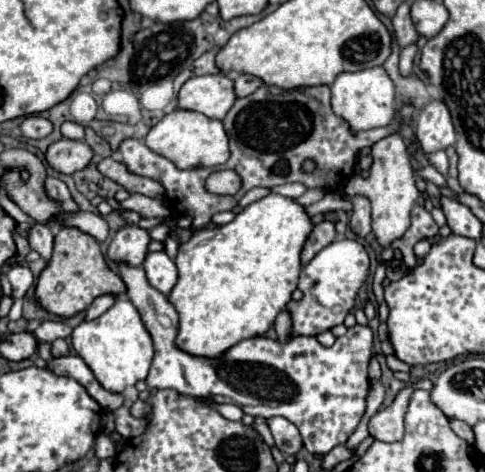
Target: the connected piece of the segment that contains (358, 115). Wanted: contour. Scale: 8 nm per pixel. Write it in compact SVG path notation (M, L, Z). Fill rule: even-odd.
M382 67L340 73L332 83L332 111L340 115L352 127L352 131L386 127L394 117L394 83Z

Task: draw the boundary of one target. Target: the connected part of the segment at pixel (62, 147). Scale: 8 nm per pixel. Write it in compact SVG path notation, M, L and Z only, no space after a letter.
M60 139L52 143L46 151L46 161L52 169L72 175L80 169L84 169L92 159L92 149L84 141L72 141L72 139Z

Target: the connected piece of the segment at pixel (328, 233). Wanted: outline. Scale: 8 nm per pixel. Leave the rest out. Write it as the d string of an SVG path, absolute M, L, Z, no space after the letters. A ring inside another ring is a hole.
M330 221L318 223L318 225L312 229L312 233L308 235L306 243L304 243L304 249L302 249L302 255L300 255L302 267L308 265L308 261L310 261L318 251L322 251L326 245L330 245L334 239L336 239L334 223L330 223Z

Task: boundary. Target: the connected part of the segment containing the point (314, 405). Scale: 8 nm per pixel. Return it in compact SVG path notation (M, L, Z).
M120 265L118 273L126 283L128 299L138 309L154 341L154 361L146 377L150 387L234 403L252 417L282 415L300 429L308 451L332 451L336 445L344 445L360 423L370 389L368 361L372 357L372 331L368 325L350 327L332 347L322 347L316 337L292 337L288 343L252 337L236 343L222 359L192 357L176 349L178 313L164 293L148 285L144 269Z

